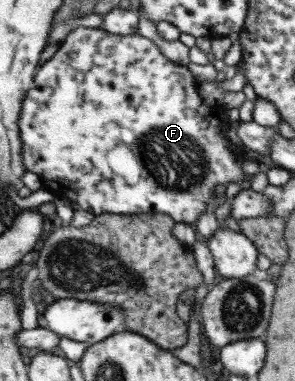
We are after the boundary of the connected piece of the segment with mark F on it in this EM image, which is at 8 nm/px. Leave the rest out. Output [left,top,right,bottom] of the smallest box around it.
[18,27,245,226]

